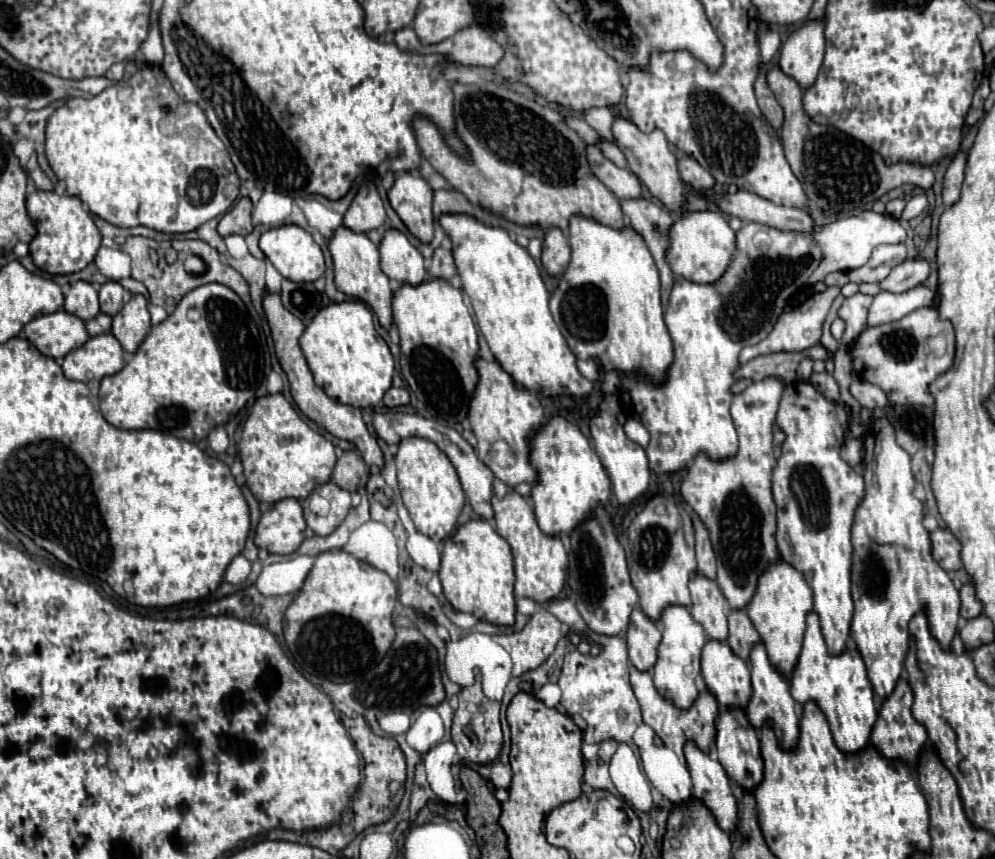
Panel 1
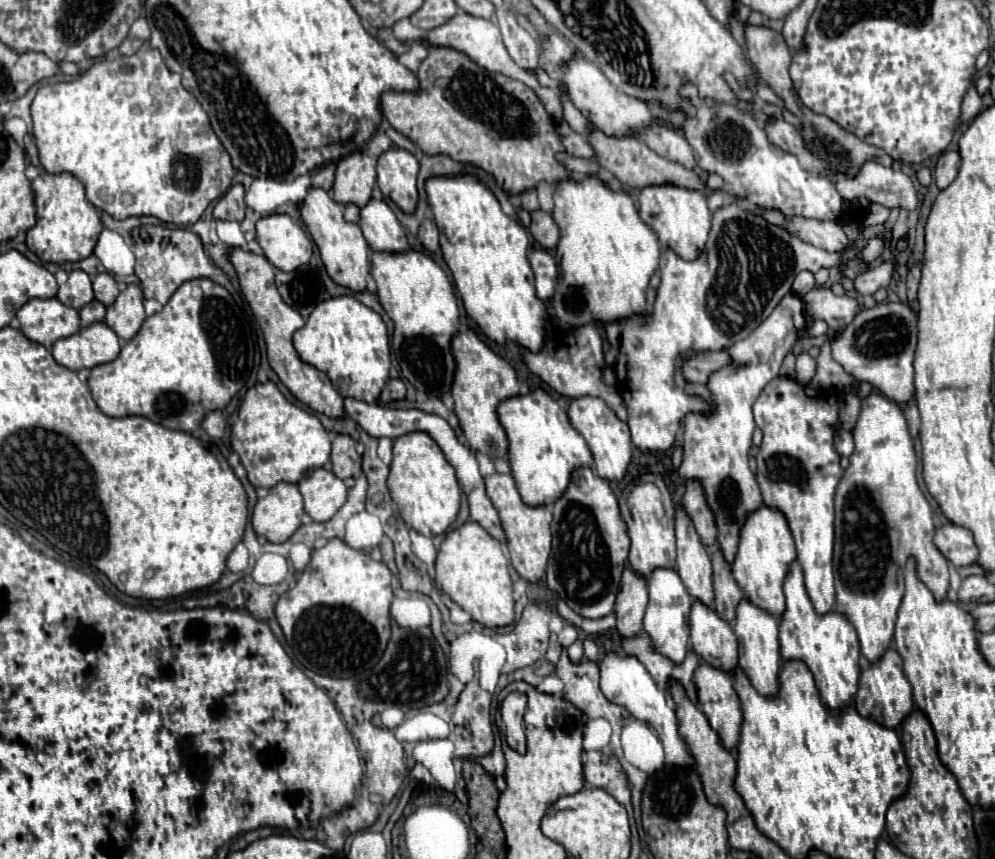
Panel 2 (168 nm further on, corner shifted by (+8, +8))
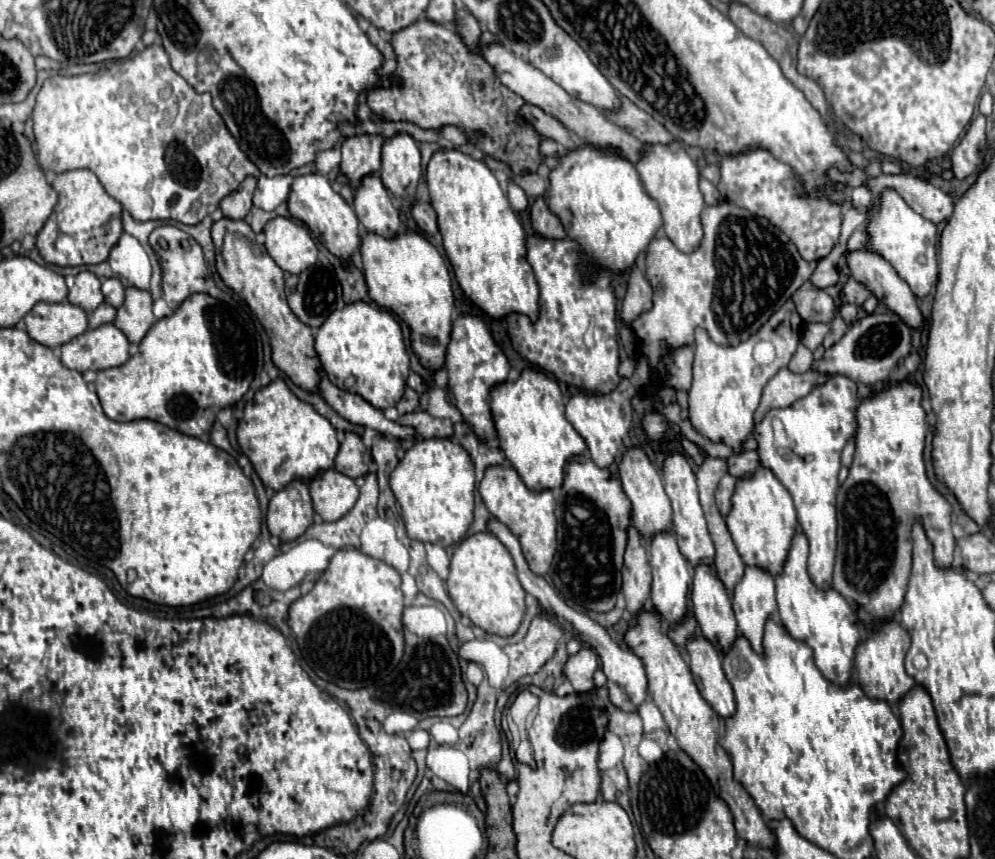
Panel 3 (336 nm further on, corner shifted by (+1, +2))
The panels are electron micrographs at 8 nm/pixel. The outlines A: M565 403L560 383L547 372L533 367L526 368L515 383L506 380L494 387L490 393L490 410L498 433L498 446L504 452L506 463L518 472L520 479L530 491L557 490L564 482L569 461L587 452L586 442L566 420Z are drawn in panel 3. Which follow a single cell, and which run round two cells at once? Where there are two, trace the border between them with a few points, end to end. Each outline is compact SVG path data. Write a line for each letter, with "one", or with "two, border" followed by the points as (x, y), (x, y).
A: one

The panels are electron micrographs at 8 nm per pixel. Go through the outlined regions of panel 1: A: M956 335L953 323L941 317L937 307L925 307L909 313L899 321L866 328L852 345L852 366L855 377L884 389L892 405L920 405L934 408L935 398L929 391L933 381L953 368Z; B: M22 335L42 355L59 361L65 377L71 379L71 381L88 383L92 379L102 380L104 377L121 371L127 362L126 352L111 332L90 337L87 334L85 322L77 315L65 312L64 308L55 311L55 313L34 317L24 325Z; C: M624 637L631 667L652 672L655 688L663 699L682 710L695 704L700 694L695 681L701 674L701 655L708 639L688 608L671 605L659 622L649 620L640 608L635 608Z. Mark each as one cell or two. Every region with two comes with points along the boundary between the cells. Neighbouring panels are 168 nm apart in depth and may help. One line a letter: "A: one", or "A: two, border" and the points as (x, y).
A: one
B: two, border (90, 337), (78, 348), (68, 352), (59, 361)
C: two, border (659, 622), (661, 637), (658, 644), (656, 662), (652, 667), (652, 671)

